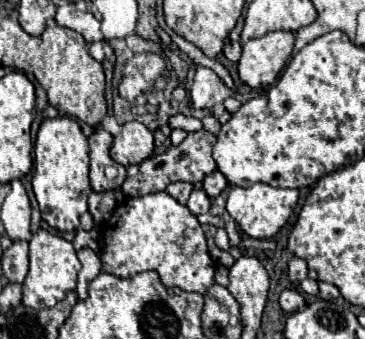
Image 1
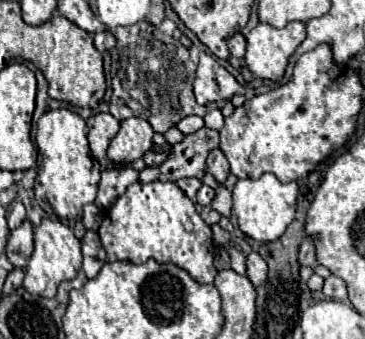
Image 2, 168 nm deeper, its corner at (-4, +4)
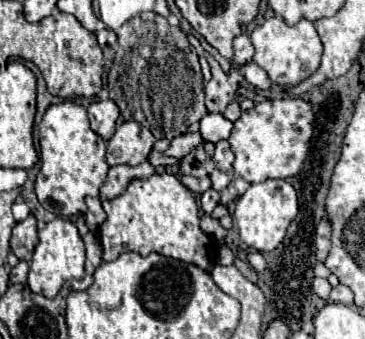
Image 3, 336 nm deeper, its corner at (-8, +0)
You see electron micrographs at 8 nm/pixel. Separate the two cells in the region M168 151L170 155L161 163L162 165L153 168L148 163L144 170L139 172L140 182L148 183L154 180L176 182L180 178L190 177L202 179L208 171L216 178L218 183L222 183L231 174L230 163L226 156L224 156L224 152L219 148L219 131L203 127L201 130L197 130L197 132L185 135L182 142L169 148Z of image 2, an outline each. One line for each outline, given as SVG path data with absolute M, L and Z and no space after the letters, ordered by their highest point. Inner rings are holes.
M203 127L197 132L188 133L182 142L169 148L170 155L161 163L162 165L153 168L148 163L144 170L139 172L139 181L145 183L153 182L154 180L176 182L180 178L190 177L202 179L207 172L206 157L214 148L219 148L219 131Z
M214 148L206 157L207 171L216 178L218 183L224 182L231 174L231 166L220 148Z

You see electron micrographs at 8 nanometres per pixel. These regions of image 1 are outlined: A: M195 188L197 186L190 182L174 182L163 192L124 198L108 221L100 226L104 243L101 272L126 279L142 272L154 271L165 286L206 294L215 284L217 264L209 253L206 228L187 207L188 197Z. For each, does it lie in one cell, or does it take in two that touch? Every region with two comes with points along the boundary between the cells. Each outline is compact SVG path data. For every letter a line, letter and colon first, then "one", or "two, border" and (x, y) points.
A: two, border (164, 191), (175, 198), (186, 205)

